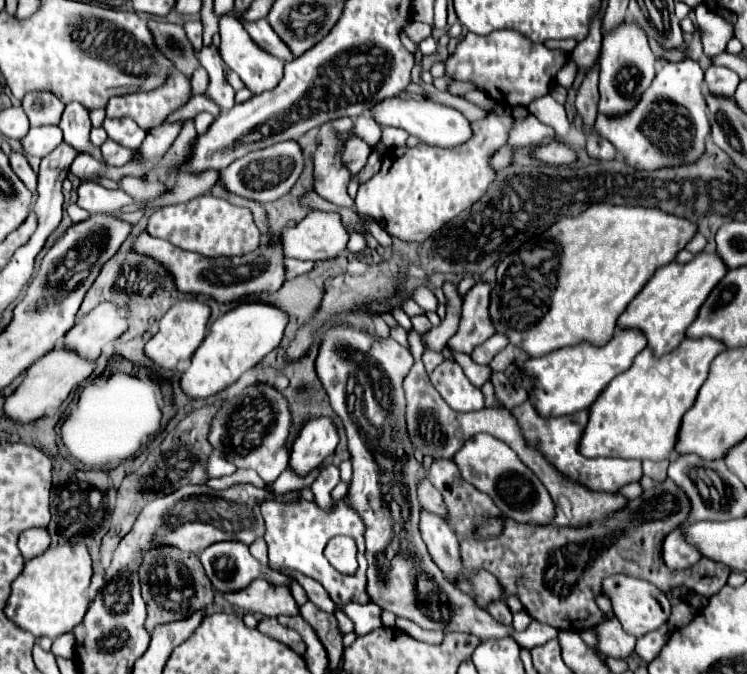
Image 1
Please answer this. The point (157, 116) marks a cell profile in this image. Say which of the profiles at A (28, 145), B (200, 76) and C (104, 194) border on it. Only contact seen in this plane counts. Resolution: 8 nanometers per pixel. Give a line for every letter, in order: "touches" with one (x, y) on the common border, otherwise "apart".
A: apart
B: touches (189, 85)
C: apart

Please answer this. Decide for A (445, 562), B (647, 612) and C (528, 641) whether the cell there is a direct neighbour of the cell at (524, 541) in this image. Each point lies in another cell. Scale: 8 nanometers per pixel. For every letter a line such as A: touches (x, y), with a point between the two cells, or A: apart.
A: touches (460, 555)
B: touches (634, 576)
C: touches (546, 623)

